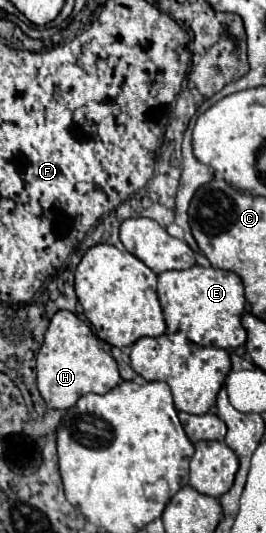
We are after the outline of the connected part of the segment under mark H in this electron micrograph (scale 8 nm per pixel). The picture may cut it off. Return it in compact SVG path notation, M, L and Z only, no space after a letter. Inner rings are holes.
M57 311L37 353L37 387L51 409L69 409L85 393L107 393L119 383L117 361L101 347L101 341L71 311Z

